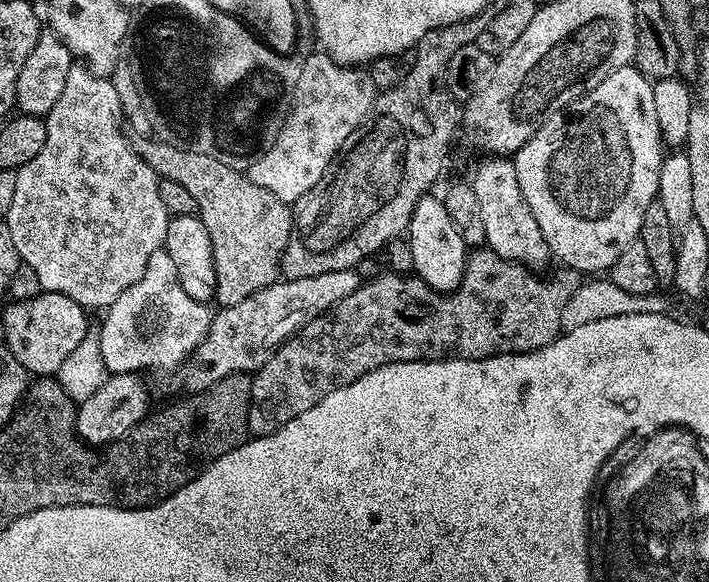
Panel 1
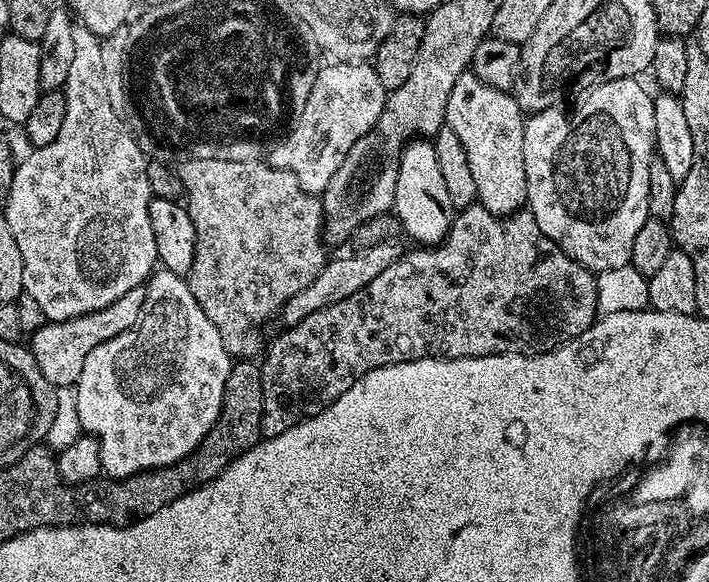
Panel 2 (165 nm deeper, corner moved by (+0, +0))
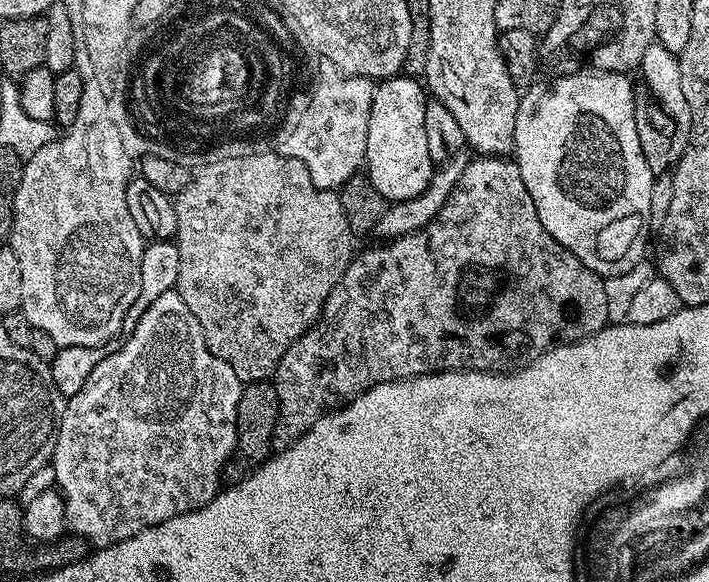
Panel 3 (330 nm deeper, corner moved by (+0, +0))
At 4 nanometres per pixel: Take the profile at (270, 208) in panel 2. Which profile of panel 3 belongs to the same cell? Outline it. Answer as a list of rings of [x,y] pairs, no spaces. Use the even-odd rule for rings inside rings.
[[[279,151],[255,152],[242,158],[222,158],[222,162],[210,162],[192,172],[192,181],[174,198],[178,226],[174,243],[178,246],[178,282],[175,292],[182,302],[190,306],[190,314],[198,318],[198,326],[202,326],[202,334],[206,338],[206,346],[210,354],[222,358],[234,374],[238,374],[241,385],[253,384],[255,380],[268,380],[275,373],[278,362],[286,350],[298,337],[315,324],[324,309],[324,303],[334,286],[346,274],[346,266],[350,266],[354,255],[354,237],[350,230],[350,222],[346,222],[346,210],[342,210],[339,195],[332,190],[322,190],[310,182],[310,170],[298,162],[298,158],[281,156]]]

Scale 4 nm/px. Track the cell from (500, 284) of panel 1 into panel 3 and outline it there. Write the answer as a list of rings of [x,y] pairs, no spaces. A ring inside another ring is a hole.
[[[480,156],[469,159],[466,170],[462,170],[462,178],[458,186],[446,198],[446,206],[438,210],[438,214],[422,230],[409,236],[400,236],[397,240],[384,242],[381,248],[368,248],[365,252],[357,251],[353,255],[350,266],[346,266],[346,274],[342,274],[334,290],[326,298],[324,309],[311,328],[307,328],[292,343],[290,350],[282,354],[274,373],[274,383],[278,394],[278,422],[274,422],[272,435],[273,449],[289,448],[302,434],[314,426],[330,412],[349,404],[375,384],[389,384],[392,380],[411,380],[413,376],[425,376],[431,372],[451,372],[453,370],[471,370],[474,372],[502,372],[515,370],[544,355],[557,344],[571,344],[573,340],[581,340],[592,336],[598,330],[608,327],[608,311],[606,310],[606,290],[604,280],[594,270],[590,270],[566,246],[562,246],[542,226],[538,214],[534,210],[534,198],[530,198],[530,190],[526,190],[526,182],[522,182],[522,170],[515,159],[504,156]]]

